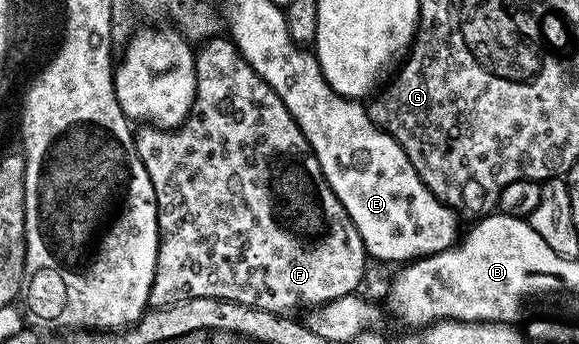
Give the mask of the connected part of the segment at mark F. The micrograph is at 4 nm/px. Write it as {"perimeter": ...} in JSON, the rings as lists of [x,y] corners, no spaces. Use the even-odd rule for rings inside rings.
{"perimeter":[[[206,44],[199,45],[194,55],[194,103],[181,126],[171,132],[166,128],[146,124],[139,129],[142,131],[137,131],[134,140],[134,151],[140,156],[152,180],[158,205],[158,263],[150,289],[150,306],[171,306],[189,298],[223,298],[225,302],[239,302],[245,306],[254,306],[257,310],[286,316],[294,312],[290,310],[296,309],[297,306],[317,308],[326,302],[343,298],[345,294],[355,293],[366,274],[368,255],[348,212],[344,212],[344,204],[340,204],[332,188],[328,188],[328,180],[324,180],[324,172],[320,172],[320,164],[310,150],[304,132],[300,132],[292,112],[284,108],[281,96],[272,92],[270,85],[252,69],[248,60],[244,60],[242,53],[233,44],[227,45],[226,54],[218,46],[212,47],[211,50],[208,47]]]}

